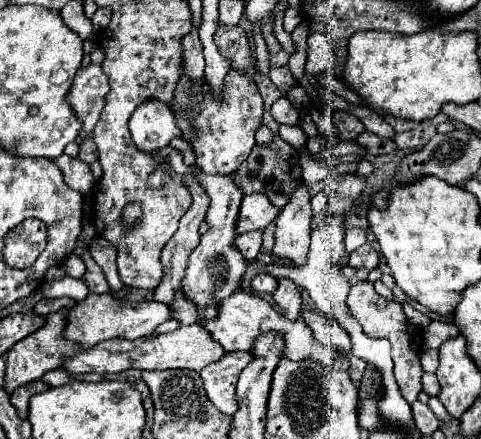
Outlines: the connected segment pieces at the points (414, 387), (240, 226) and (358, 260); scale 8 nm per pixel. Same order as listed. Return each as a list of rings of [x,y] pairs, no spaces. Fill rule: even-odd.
[[[365,281],[365,283],[357,283],[351,287],[349,297],[347,297],[347,307],[349,313],[359,321],[359,325],[363,327],[363,331],[369,337],[383,337],[391,341],[391,357],[393,357],[393,373],[395,379],[401,387],[401,393],[405,397],[405,401],[411,405],[413,401],[417,401],[417,395],[421,393],[421,375],[423,375],[423,367],[419,363],[419,349],[421,349],[421,331],[411,325],[401,309],[401,305],[397,301],[389,301],[385,297],[381,297],[373,283]]]
[[[259,193],[243,197],[241,213],[237,217],[237,235],[247,231],[263,231],[267,229],[273,219],[277,217],[277,207],[269,205],[267,197],[261,197]]]
[[[365,243],[363,247],[359,247],[357,251],[353,251],[351,253],[351,257],[349,257],[349,265],[353,267],[353,269],[361,269],[361,267],[365,267],[365,269],[375,269],[375,267],[379,267],[379,253],[369,245],[369,243]]]

